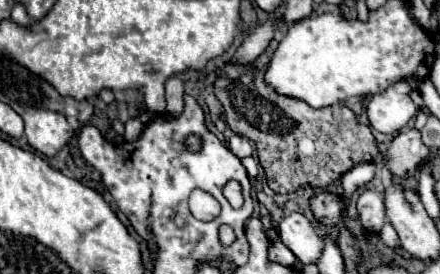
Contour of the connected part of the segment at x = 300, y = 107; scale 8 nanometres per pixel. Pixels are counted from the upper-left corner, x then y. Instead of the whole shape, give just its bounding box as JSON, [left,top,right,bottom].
[215,63,379,195]

